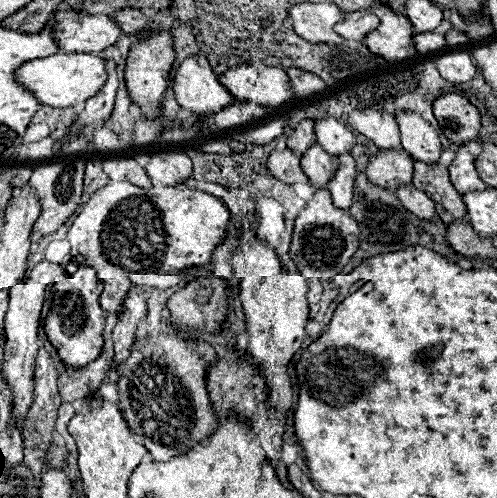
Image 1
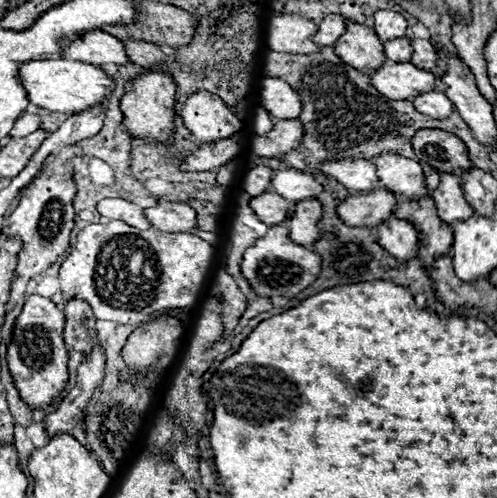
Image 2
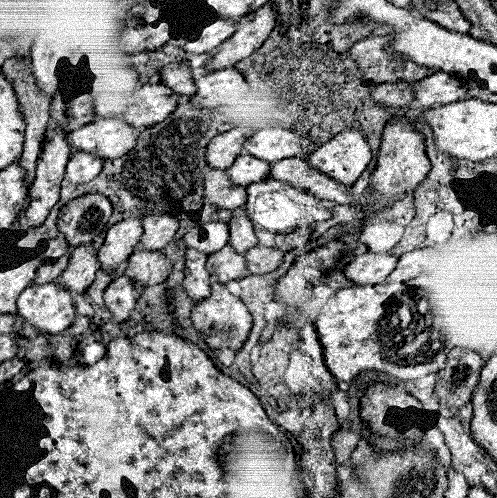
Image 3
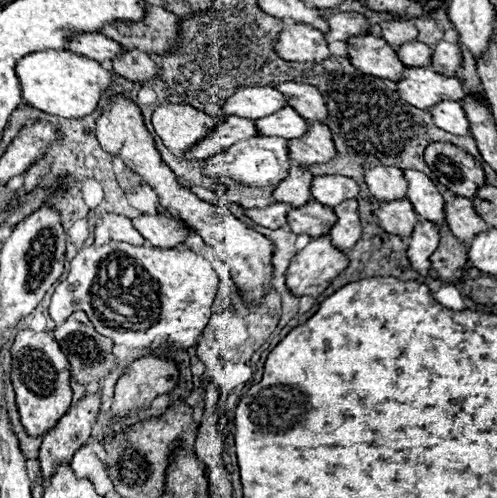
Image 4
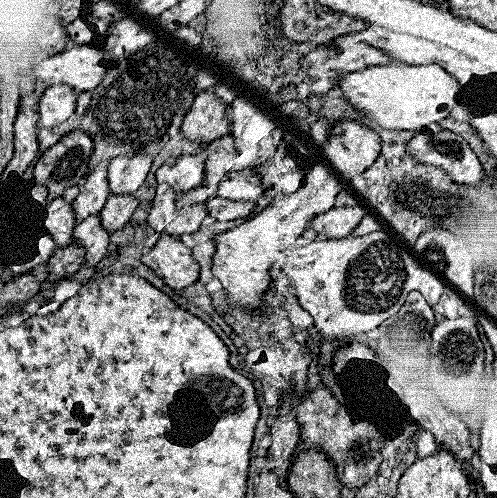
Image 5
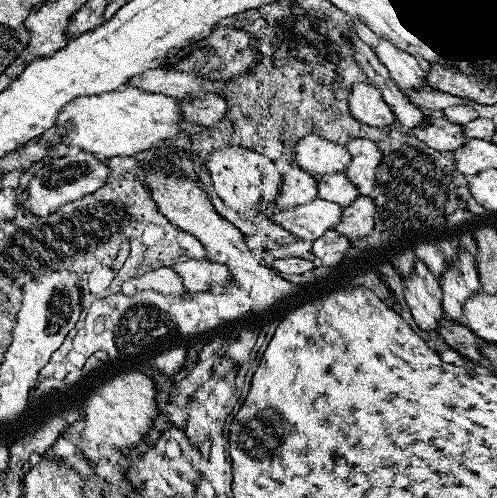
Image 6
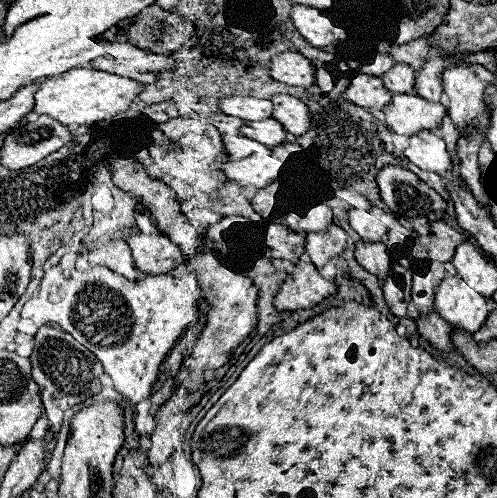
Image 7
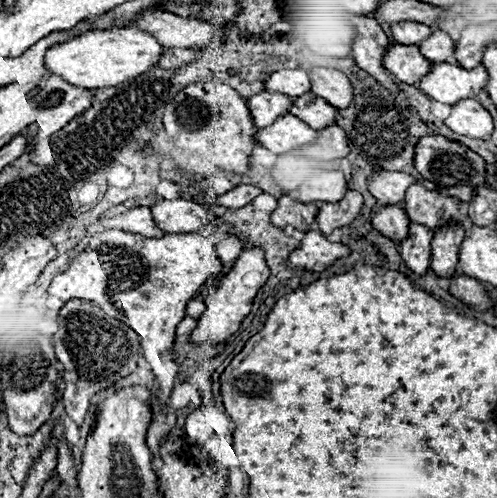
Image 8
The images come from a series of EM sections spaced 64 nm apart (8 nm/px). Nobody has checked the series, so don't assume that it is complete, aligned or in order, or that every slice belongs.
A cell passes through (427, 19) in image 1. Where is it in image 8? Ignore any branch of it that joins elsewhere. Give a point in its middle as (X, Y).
(406, 33)

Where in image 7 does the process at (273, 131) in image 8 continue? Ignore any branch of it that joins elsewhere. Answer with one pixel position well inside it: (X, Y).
(265, 166)

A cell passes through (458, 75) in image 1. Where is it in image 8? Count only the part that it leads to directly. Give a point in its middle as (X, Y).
(470, 120)

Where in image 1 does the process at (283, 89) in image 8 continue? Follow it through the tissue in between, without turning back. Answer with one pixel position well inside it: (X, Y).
(268, 86)

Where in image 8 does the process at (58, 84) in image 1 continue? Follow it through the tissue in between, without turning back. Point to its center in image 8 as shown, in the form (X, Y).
(101, 58)

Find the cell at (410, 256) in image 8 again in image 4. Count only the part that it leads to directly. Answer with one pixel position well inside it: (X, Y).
(425, 240)

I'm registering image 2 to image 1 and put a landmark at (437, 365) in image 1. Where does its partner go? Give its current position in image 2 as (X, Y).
(371, 395)

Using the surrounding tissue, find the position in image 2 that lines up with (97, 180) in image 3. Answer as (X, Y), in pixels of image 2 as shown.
(425, 120)

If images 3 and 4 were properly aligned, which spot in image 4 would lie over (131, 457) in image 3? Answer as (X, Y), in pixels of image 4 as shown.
(407, 398)

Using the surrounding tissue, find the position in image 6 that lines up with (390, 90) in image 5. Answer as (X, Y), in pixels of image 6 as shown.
(117, 117)

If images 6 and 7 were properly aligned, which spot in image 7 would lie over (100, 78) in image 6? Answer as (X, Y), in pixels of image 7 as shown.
(50, 62)

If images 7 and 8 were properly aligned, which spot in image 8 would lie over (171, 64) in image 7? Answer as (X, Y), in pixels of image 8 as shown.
(202, 35)

